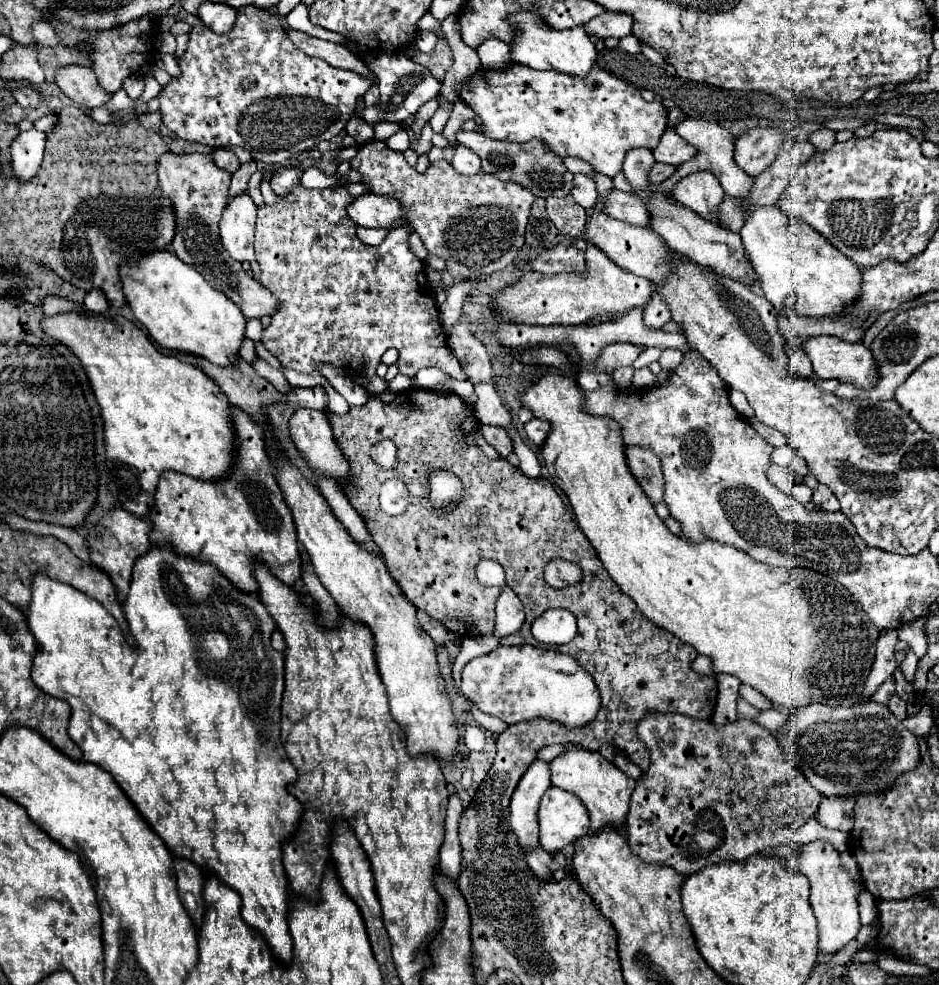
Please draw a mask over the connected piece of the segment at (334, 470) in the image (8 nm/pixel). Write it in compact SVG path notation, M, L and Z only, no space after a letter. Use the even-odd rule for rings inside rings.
M296 410L288 422L290 436L296 448L306 458L308 466L332 476L338 486L346 478L348 462L338 450L328 418L320 410Z

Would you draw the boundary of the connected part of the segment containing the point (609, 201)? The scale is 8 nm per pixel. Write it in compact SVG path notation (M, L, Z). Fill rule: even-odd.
M612 188L604 198L604 212L612 218L624 220L634 226L648 226L648 210L642 206L642 200L634 198L632 194L626 194L618 188Z

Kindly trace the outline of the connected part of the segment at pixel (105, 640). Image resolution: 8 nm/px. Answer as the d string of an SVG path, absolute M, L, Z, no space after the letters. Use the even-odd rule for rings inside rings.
M170 544L152 546L144 556L140 556L132 570L130 590L126 594L126 600L122 602L122 612L128 620L128 630L132 638L136 640L136 646L130 646L124 638L122 628L118 622L104 610L100 602L94 598L78 592L76 588L56 582L54 578L48 578L40 572L32 576L32 598L26 612L26 624L32 636L36 638L36 656L32 664L32 680L34 684L44 690L46 694L54 698L62 698L70 704L72 716L68 734L70 738L82 748L84 760L102 766L108 770L118 786L126 792L126 796L132 800L132 804L138 808L138 812L144 816L146 822L156 830L156 834L170 846L170 852L188 858L196 866L206 866L216 872L216 876L234 888L242 896L242 918L246 924L254 926L262 932L266 942L270 944L272 952L282 960L290 962L292 956L292 938L286 924L286 912L288 912L288 878L286 870L282 866L282 840L290 838L296 830L302 804L288 794L286 786L296 780L296 770L292 762L286 756L284 746L280 744L280 700L284 692L284 656L276 652L270 646L270 636L276 630L274 620L262 606L260 598L256 594L246 594L238 590L226 576L222 576L220 570L214 568L214 564L202 562L198 558L182 556L178 554Z

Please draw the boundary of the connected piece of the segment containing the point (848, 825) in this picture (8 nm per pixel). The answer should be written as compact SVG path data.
M824 798L818 808L818 822L824 828L850 832L854 826L854 798Z

